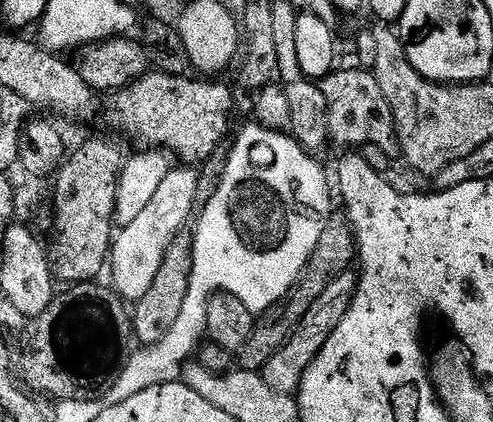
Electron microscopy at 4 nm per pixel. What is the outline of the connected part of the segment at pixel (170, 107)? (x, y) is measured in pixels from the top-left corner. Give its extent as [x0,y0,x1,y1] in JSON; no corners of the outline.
[108,71,232,166]

